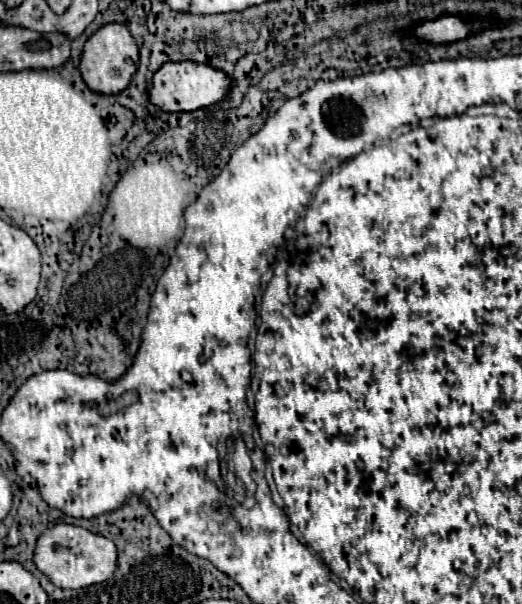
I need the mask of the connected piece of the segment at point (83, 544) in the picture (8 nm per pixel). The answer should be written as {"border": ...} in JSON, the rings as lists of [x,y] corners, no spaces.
{"border":[[[56,524],[44,530],[34,548],[34,564],[36,568],[50,578],[50,582],[58,588],[86,588],[90,584],[104,582],[112,576],[116,568],[116,548],[114,542],[88,532],[80,526]]]}

